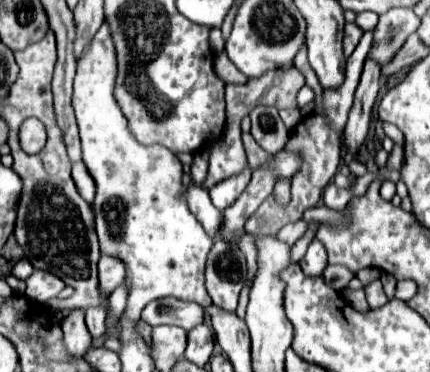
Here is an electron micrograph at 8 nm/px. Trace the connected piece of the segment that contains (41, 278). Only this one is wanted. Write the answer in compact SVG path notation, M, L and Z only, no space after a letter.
M34 271L26 279L26 297L38 303L46 303L48 299L58 297L58 293L66 287L62 279L56 279L56 275L48 275L48 271Z

